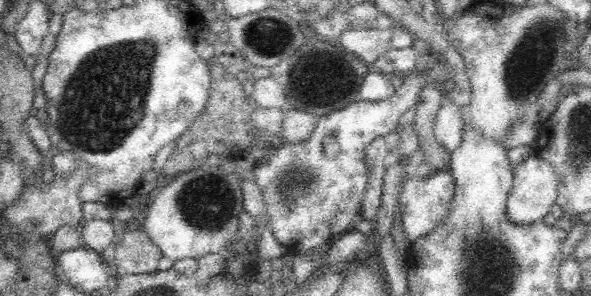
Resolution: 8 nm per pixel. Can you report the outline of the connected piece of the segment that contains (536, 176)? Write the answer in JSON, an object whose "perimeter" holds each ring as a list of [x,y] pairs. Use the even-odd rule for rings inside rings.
{"perimeter":[[[532,153],[530,158],[521,162],[514,169],[514,179],[506,200],[506,215],[517,226],[534,225],[549,214],[551,206],[556,204],[558,180],[553,166],[545,163]]]}

